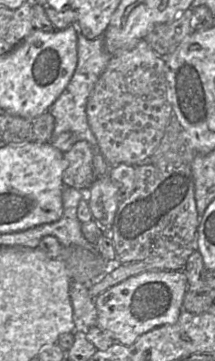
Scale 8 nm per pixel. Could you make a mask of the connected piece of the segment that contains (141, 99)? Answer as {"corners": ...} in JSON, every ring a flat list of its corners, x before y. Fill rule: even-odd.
{"corners":[[145,39,140,40,132,49,112,55,88,99,86,112,101,153,110,166,151,164,148,159,158,147,173,115,167,95,165,60,152,50]]}

